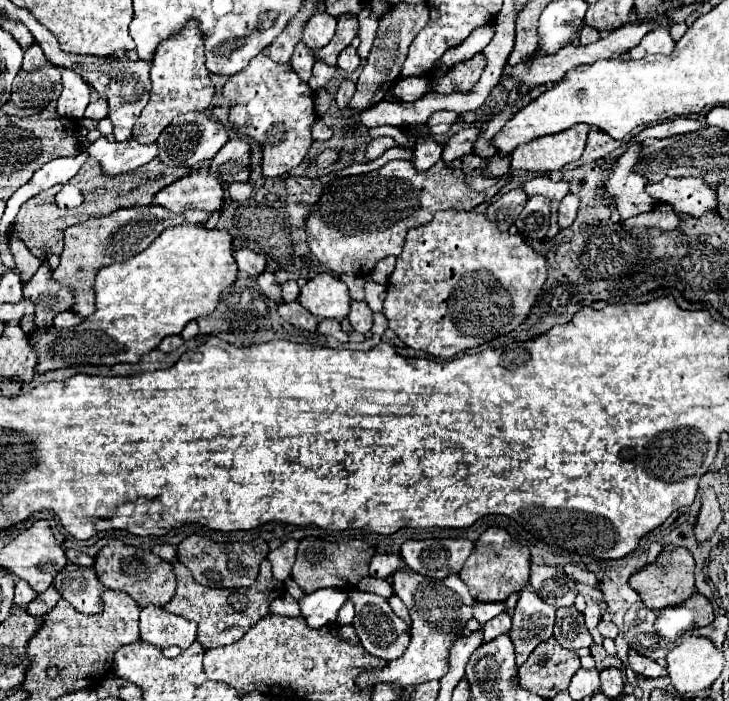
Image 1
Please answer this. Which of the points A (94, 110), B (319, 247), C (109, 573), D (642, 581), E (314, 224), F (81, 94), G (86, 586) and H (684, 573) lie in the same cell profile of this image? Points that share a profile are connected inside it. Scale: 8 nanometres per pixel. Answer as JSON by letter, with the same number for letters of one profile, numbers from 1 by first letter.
{"A":1,"B":2,"C":3,"D":4,"E":2,"F":5,"G":6,"H":4}

